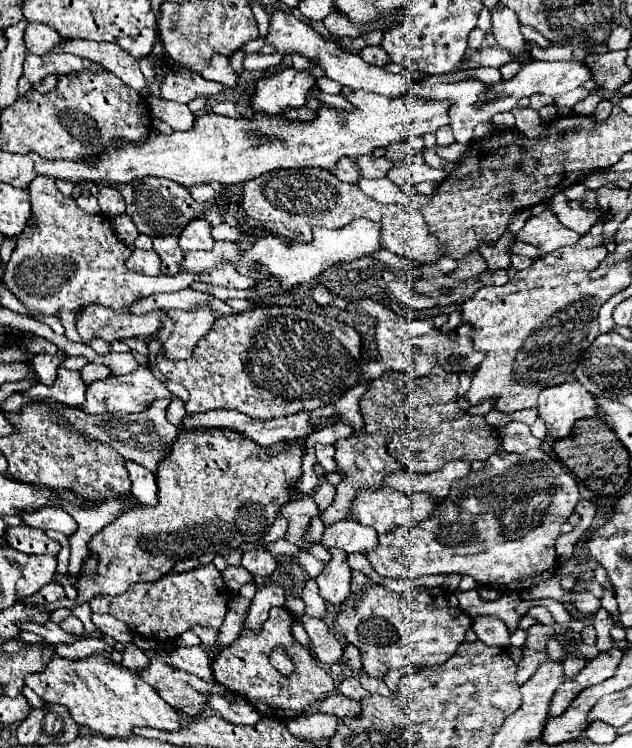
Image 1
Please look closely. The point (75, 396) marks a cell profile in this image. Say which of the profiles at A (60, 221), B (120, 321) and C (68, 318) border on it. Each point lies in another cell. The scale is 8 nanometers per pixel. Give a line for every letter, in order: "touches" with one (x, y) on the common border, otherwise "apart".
A: apart
B: apart
C: apart

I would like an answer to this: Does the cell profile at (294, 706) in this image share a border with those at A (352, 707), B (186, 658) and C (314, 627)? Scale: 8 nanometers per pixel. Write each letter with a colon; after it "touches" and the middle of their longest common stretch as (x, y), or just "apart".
A: touches (327, 695)
B: touches (212, 671)
C: touches (317, 659)

